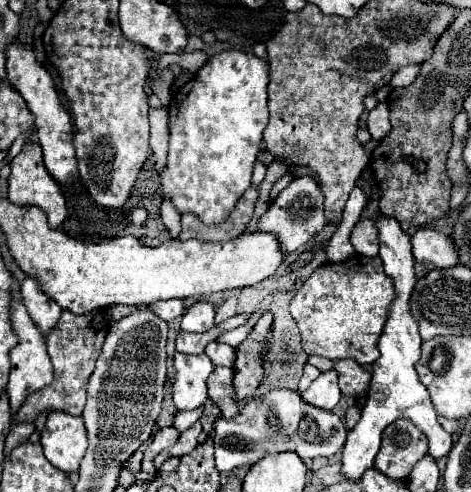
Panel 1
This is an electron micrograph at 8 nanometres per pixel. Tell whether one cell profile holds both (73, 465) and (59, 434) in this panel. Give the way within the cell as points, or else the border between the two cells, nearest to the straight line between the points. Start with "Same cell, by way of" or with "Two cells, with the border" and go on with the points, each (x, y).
Same cell, by way of (65, 449)

